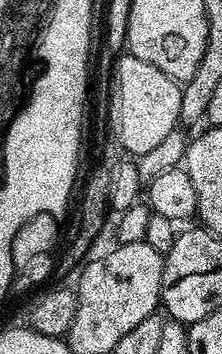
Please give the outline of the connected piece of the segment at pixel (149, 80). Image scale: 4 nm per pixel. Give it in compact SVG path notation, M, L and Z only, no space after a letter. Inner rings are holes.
M122 53L115 59L118 60L114 63L114 76L110 79L109 128L119 138L125 154L130 157L137 157L149 153L162 138L168 137L168 133L172 133L179 126L182 118L180 113L182 87L179 80L168 77L168 73L156 69L156 65L148 65L148 61L140 61L140 57Z

